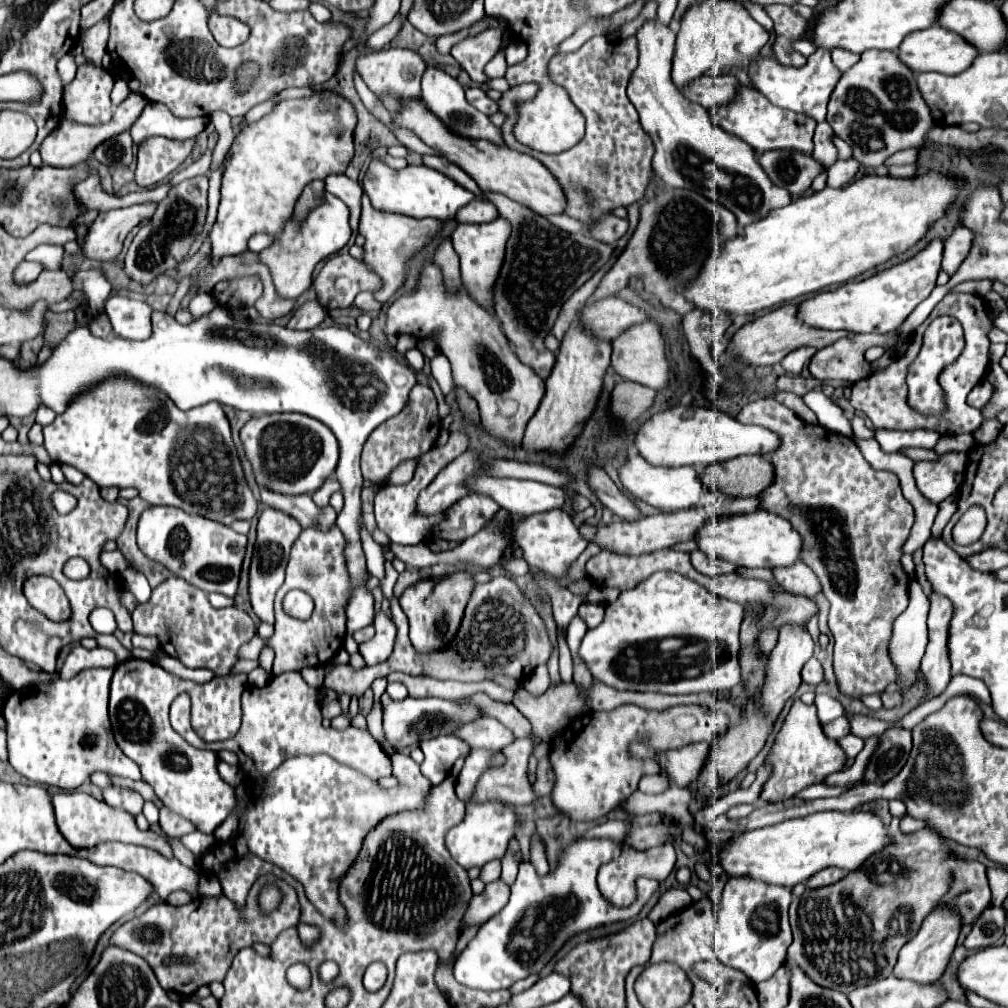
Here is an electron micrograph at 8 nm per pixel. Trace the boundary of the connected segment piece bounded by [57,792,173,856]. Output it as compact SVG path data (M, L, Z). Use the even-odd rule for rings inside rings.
M77 792L77 820L65 820L65 822L59 822L57 826L59 826L59 832L63 834L63 838L73 848L93 848L95 844L101 844L101 842L127 842L127 844L155 848L157 852L161 852L165 856L173 856L169 844L157 832L151 832L151 830L141 832L135 824L135 818L129 812L111 808L109 804L95 800L93 796L89 796L85 792Z

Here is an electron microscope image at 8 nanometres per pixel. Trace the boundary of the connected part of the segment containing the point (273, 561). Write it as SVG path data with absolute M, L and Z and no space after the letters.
M265 508L259 516L257 544L255 544L255 552L253 552L251 570L249 570L249 594L251 594L251 606L263 622L273 624L273 618L275 618L273 616L273 598L285 580L285 564L289 558L289 550L301 530L303 530L301 524L293 516L287 516L281 510Z

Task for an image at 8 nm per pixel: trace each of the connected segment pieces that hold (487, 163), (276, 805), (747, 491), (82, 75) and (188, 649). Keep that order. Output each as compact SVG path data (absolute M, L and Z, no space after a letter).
M411 100L403 108L401 116L395 116L395 124L411 128L427 146L441 150L445 158L461 166L477 182L481 190L487 188L493 192L501 192L541 216L565 212L567 196L563 196L563 188L559 188L555 176L551 176L551 172L539 160L531 158L529 154L521 154L509 148L499 148L485 140L463 140L461 136L453 136L451 132L447 132L447 128L443 128L441 120L427 110L425 104L415 102L415 100Z
M395 752L395 754L391 754L391 762L395 768L393 776L399 780L399 786L387 790L387 788L381 788L369 776L365 776L345 764L339 764L337 760L333 760L327 754L291 756L275 772L271 772L269 780L264 781L260 797L252 799L247 812L240 819L239 834L243 834L247 838L251 852L267 862L277 864L279 868L289 872L295 880L299 880L307 890L307 898L327 918L335 918L339 922L345 920L343 906L337 900L339 878L347 872L347 868L355 860L365 834L381 818L385 818L389 814L421 808L423 798L431 788L431 782L419 772L419 764L415 764L411 760L411 756Z
M739 456L723 464L711 464L703 472L703 482L711 492L727 496L759 496L775 480L775 468L765 456Z
M81 64L75 80L63 92L63 116L79 124L103 124L111 120L111 88L115 80L107 70Z
M183 578L165 580L159 588L153 590L151 600L145 604L139 604L131 616L133 616L135 632L147 634L147 636L157 636L163 652L167 652L173 658L179 658L179 662L183 662L189 668L207 668L207 670L215 672L215 676L231 674L233 666L239 662L239 648L257 634L255 622L251 620L251 616L247 612L243 612L235 606L221 608L221 610L213 608L207 600L207 594L203 590L187 584Z

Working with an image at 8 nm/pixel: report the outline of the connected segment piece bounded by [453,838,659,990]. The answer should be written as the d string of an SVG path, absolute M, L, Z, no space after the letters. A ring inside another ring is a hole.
M609 838L577 840L559 852L555 870L549 870L545 876L539 876L531 862L521 862L519 876L511 886L511 898L505 908L487 920L459 954L453 968L455 980L467 988L483 990L483 972L541 972L573 936L599 926L637 920L645 904L657 892L659 882L641 876L637 880L637 902L623 908L623 914L619 908L609 906L599 894L595 878L601 864L615 860L619 852L621 844Z

